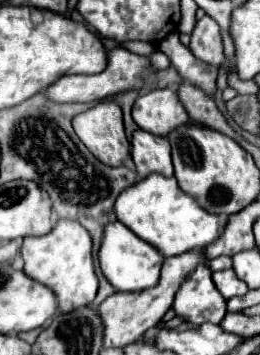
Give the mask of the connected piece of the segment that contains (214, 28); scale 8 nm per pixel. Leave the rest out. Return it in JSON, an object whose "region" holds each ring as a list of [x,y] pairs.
{"region":[[[213,18],[211,20],[197,20],[193,34],[191,34],[189,48],[199,60],[221,66],[221,62],[223,62],[223,38],[221,38],[219,24]]]}

